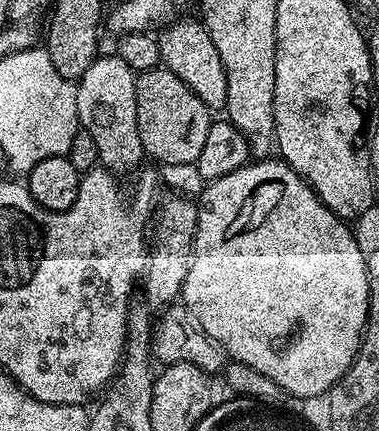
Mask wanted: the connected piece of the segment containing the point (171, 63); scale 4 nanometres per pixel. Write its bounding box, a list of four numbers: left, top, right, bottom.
[157,18,228,110]

